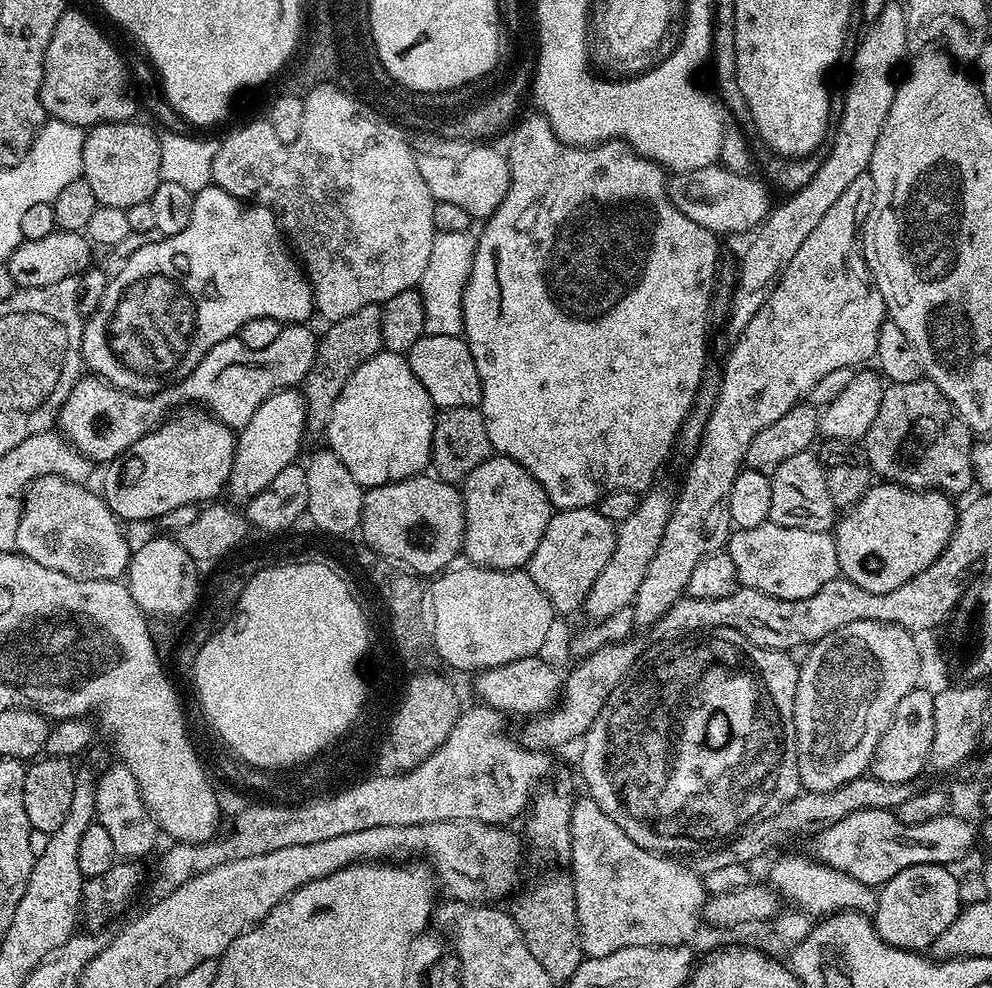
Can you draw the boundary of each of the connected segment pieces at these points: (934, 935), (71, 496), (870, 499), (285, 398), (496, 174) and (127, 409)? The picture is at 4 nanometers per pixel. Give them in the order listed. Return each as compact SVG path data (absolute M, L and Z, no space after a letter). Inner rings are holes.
M919 864L898 870L879 889L876 897L876 914L871 917L878 938L892 948L923 953L945 933L958 918L962 907L958 898L958 876L951 867L943 864Z
M60 476L33 480L22 497L16 551L70 578L120 580L128 571L133 549L128 548L121 521L109 510L103 495L88 490Z
M887 482L873 483L868 493L847 509L834 525L840 576L862 586L862 590L886 594L898 590L902 582L910 582L914 574L922 574L922 570L926 570L926 566L946 550L952 531L956 529L958 508L952 505L952 500L951 495L935 490L913 490Z
M281 388L270 394L270 398L254 410L254 418L239 429L234 462L226 485L227 495L232 495L233 501L247 502L254 498L254 494L262 494L262 490L266 490L266 486L286 470L286 466L297 463L299 456L296 455L306 441L307 426L306 402L296 388Z
M424 138L420 145L415 145L418 174L426 182L435 202L451 202L466 210L473 221L483 222L502 206L506 190L510 190L510 166L507 155L486 142L461 138Z
M84 374L60 407L58 428L64 439L87 460L111 462L130 450L138 438L164 423L164 411L168 408L166 397L164 394L135 396L133 392L124 392L95 374Z

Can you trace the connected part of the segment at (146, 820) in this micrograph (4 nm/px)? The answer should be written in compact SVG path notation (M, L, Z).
M116 762L113 768L105 770L101 776L95 777L96 782L96 820L106 830L110 830L110 838L114 838L114 850L117 857L128 862L136 862L156 844L158 829L156 819L150 814L142 794L138 790L138 782L126 765Z

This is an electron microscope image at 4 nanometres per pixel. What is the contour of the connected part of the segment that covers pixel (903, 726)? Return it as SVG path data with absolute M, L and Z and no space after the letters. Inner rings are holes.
M918 686L910 690L902 702L898 702L898 710L894 710L894 718L874 750L870 775L882 782L912 784L915 776L928 768L928 755L935 733L934 695L931 691L927 692L924 686Z

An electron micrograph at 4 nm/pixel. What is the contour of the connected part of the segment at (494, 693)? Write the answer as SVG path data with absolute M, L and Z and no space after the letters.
M539 655L527 656L475 673L476 696L480 699L477 701L495 712L501 714L517 712L518 715L524 716L523 718L552 711L560 698L562 676L561 673L556 673L546 661L540 659Z

